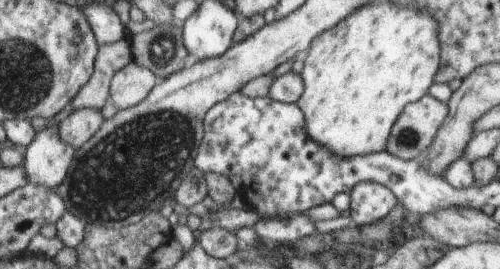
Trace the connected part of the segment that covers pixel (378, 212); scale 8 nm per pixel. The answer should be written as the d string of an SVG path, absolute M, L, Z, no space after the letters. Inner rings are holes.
M366 181L350 192L350 216L356 225L371 225L386 218L396 206L396 195L380 183Z

